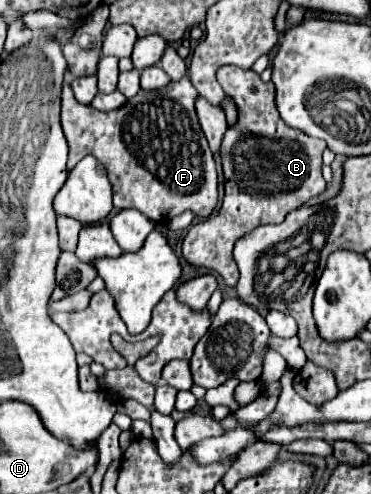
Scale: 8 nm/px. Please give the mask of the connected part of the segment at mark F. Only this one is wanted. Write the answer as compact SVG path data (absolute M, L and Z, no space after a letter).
M183 77L157 91L141 89L119 109L103 113L79 103L65 81L61 125L69 143L67 169L71 171L85 155L97 157L109 173L113 205L137 209L153 223L171 221L187 209L199 217L209 217L217 205L217 169L197 121L195 97L197 89L189 77Z

